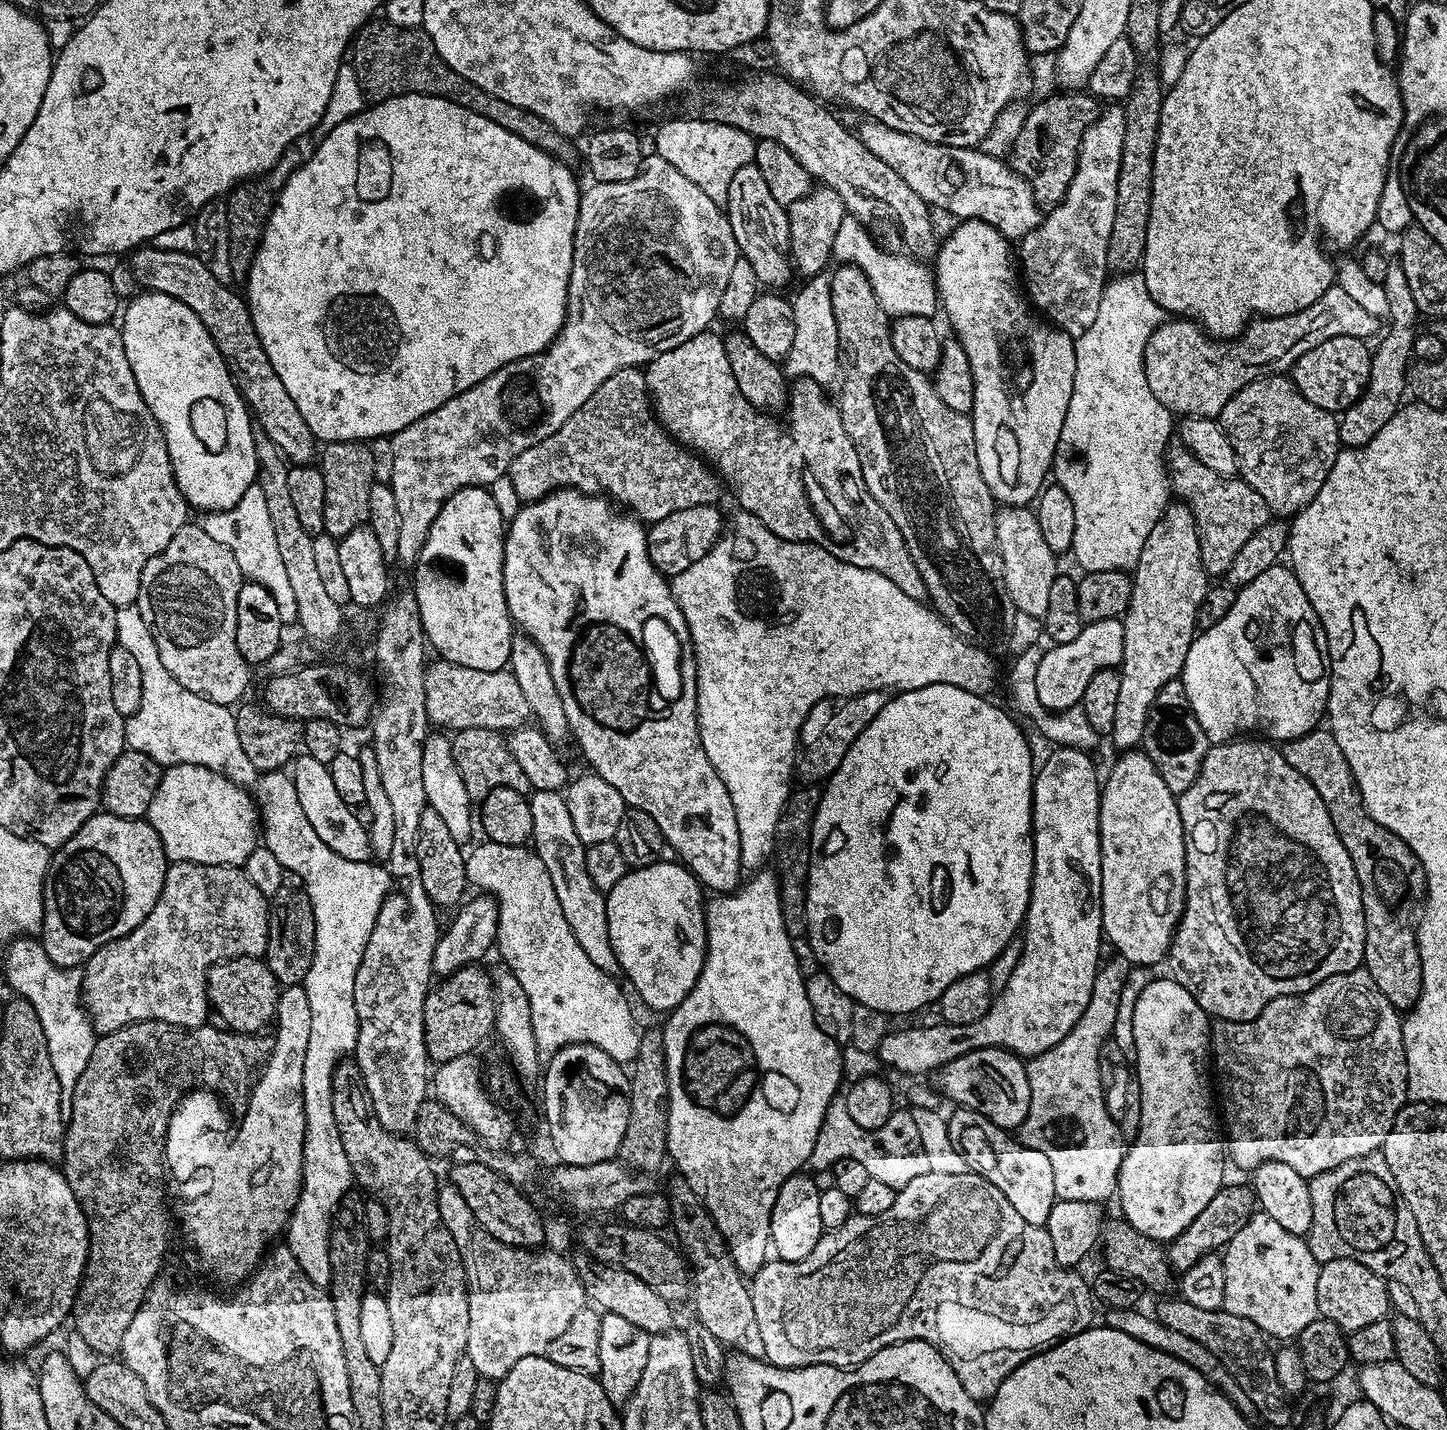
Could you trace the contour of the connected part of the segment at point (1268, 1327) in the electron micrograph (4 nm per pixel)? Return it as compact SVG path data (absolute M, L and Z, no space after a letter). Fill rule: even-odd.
M1257 1211L1248 1219L1246 1226L1242 1226L1242 1230L1238 1230L1234 1238L1230 1238L1222 1255L1226 1270L1223 1311L1238 1314L1238 1318L1250 1318L1250 1322L1261 1328L1265 1336L1277 1336L1280 1342L1291 1341L1288 1340L1291 1336L1292 1339L1299 1337L1300 1332L1318 1318L1318 1274L1321 1265L1314 1258L1314 1254L1310 1254L1305 1237L1282 1230L1282 1226L1274 1222L1274 1218Z

